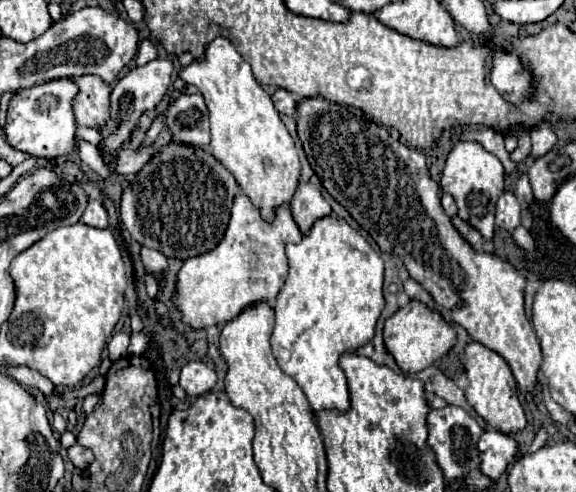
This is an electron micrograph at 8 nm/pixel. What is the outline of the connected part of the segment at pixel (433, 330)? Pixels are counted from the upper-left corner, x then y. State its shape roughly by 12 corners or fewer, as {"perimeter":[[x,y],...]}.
{"perimeter":[[420,301],[384,323],[384,345],[414,375],[444,357],[456,329]]}

